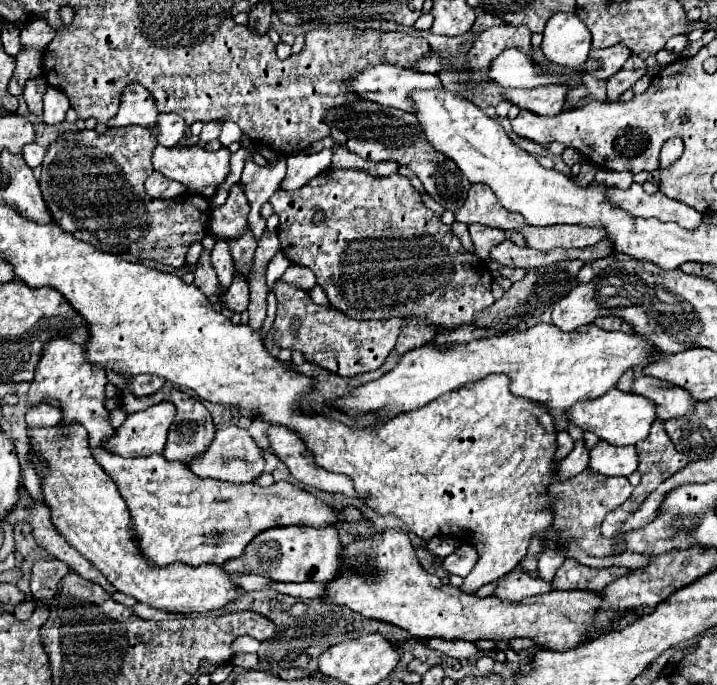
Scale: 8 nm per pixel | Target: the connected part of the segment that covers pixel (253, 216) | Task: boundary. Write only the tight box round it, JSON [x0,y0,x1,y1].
[240,156,286,242]

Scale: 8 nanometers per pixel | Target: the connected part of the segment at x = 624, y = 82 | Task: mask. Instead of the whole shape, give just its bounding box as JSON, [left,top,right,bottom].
[608,69,655,102]

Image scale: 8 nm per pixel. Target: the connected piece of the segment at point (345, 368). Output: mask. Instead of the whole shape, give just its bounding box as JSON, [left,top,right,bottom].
[274,282,402,376]

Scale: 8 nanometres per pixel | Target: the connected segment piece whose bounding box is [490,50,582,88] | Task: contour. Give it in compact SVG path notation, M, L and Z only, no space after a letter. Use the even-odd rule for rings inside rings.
M504 50L490 68L490 78L496 80L504 88L534 88L544 84L566 84L574 86L582 78L566 80L566 78L554 78L548 70L536 70L534 62L528 60L526 54L520 50Z

